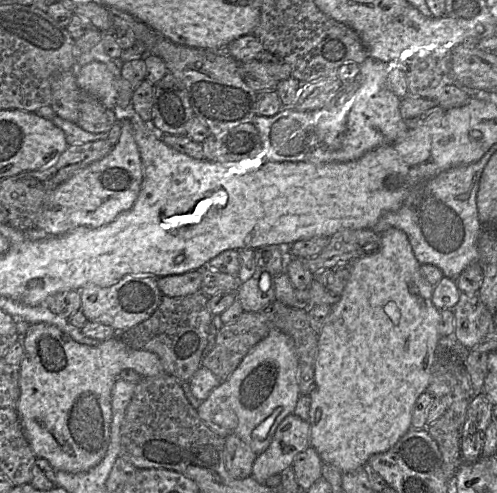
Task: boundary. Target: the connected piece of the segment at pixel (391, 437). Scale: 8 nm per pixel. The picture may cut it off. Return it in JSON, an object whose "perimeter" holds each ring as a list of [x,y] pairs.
{"perimeter":[[[390,228],[381,234],[377,251],[361,256],[349,262],[350,276],[346,282],[341,298],[331,306],[321,332],[317,337],[317,354],[315,358],[314,384],[309,397],[311,400],[309,419],[310,446],[312,446],[323,462],[338,468],[342,473],[367,466],[371,456],[391,449],[398,440],[412,428],[412,412],[418,397],[427,390],[435,362],[440,334],[438,324],[440,310],[432,302],[434,286],[429,284],[420,273],[420,263],[416,259],[407,235],[400,229]]]}

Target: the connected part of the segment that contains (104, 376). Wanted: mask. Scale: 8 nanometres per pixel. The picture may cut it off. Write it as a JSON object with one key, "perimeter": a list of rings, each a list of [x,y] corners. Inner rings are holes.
{"perimeter":[[[38,323],[30,324],[24,334],[17,334],[17,340],[23,347],[23,358],[19,365],[20,395],[15,410],[33,454],[47,460],[55,471],[86,472],[105,457],[110,442],[111,392],[121,371],[132,369],[141,377],[165,373],[156,354],[132,349],[116,334],[95,346],[87,346],[74,341],[55,326]]]}

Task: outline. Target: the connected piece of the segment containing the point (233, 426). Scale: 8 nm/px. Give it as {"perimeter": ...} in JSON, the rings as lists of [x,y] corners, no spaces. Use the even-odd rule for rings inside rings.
{"perimeter":[[[272,330],[196,410],[201,420],[220,437],[236,435],[258,455],[269,447],[281,421],[294,412],[300,395],[293,340],[279,330]]]}

